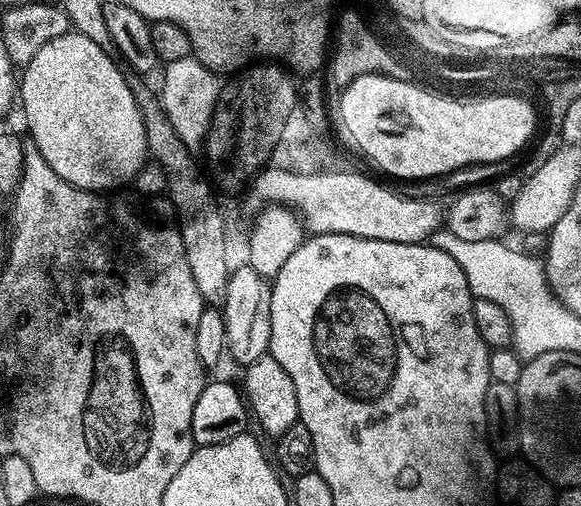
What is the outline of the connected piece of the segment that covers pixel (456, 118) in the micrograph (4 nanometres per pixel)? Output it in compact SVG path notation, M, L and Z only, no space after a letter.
M362 75L362 79L354 79L339 94L340 97L340 121L344 124L346 132L352 136L352 141L381 169L384 173L389 173L392 177L439 177L454 172L456 169L466 168L468 165L490 164L492 161L507 162L514 156L524 144L532 137L532 132L538 126L538 119L531 115L529 104L524 105L526 97L524 95L513 95L509 93L499 93L495 95L484 95L488 97L466 97L459 96L450 103L446 103L440 97L431 96L420 86L411 86L410 83L402 83L393 77L383 77L382 75Z

